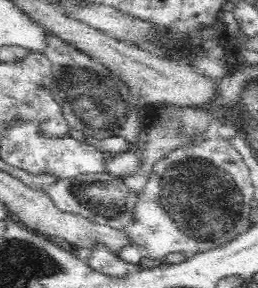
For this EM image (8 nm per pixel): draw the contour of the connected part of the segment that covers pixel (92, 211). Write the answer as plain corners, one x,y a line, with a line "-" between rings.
84,173
74,179
62,179
53,185
36,190
50,198
56,207
68,214
76,214
92,223
110,226
116,229
126,227
130,223
131,212
137,199
137,193
131,191
120,179
112,179
110,175
101,173

